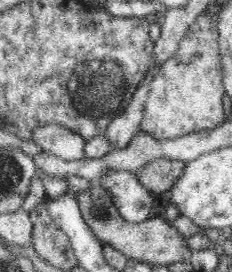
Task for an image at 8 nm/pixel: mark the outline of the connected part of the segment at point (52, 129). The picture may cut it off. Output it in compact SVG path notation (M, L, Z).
M49 124L40 128L34 127L31 140L44 152L65 161L84 159L86 140L80 133L74 133L65 126Z

